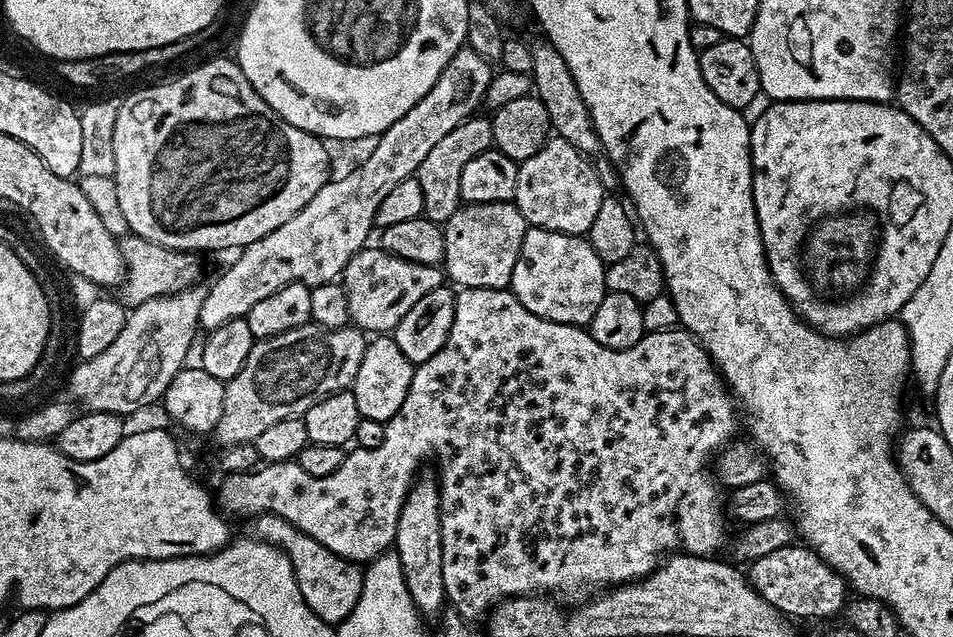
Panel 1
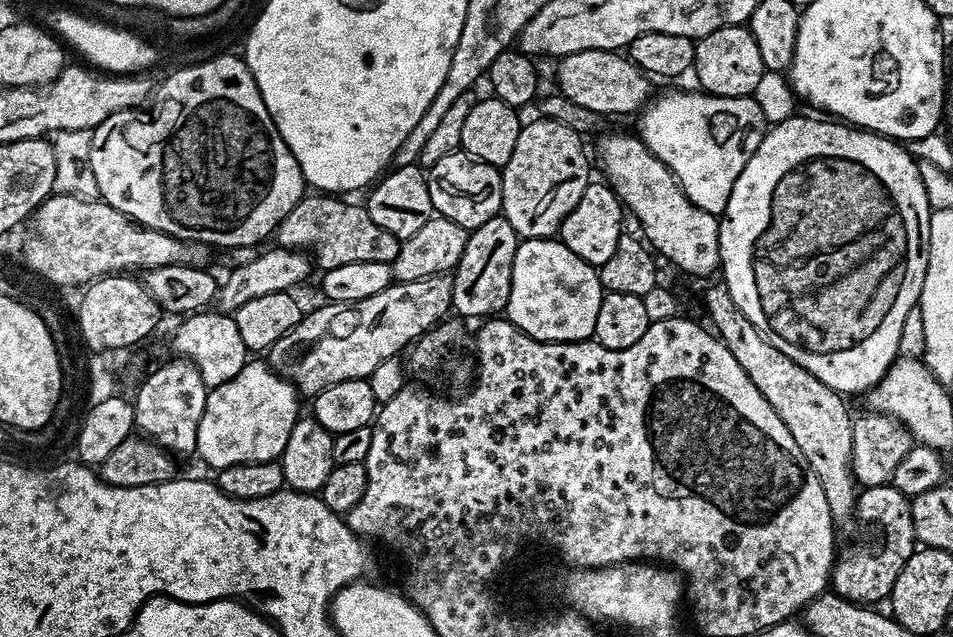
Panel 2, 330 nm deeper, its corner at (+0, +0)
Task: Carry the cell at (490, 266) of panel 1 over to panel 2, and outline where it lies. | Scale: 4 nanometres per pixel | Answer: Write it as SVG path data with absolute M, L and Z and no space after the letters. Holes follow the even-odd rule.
M502 214L482 222L482 226L469 231L466 250L462 250L462 258L456 264L452 276L452 285L454 286L452 307L461 317L480 316L479 318L492 318L507 309L517 243L518 237L514 226L510 226L510 222Z

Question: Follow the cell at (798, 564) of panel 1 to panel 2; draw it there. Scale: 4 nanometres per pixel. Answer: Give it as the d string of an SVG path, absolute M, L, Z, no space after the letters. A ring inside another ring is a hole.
M891 482L873 488L864 488L856 499L855 519L872 520L872 533L868 540L848 544L839 549L832 565L831 591L843 600L865 606L879 605L879 600L887 601L892 594L902 566L916 551L916 531L912 517L912 501L902 494Z

